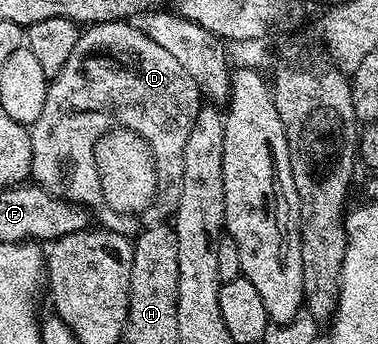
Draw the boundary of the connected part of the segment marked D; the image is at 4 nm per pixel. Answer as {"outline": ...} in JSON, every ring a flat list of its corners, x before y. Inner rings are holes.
{"outline":[[133,22,95,23,87,26,79,34,76,49,72,49,72,57,68,57,64,69,59,75,53,76,52,82,47,86,44,109,38,120,29,128,30,140,32,141,32,169,30,174,33,182,57,199,67,199,70,203,79,203,81,207,90,212,97,222,99,219,102,222,99,224,107,231,117,231,119,233,137,233,141,231,144,225,157,220,159,218,158,211,162,211,166,207,165,197,158,195,158,158,162,155,162,151,158,146,162,143,162,135,174,130,178,137,185,137,190,132,192,107,189,107,186,103,195,102,194,104,197,104,199,102,197,99,200,99,198,86,194,78,184,69,184,65,180,65,180,61,176,61,176,57,172,57,172,53,168,53,168,49,160,49,160,45,156,45,156,41,152,41,152,37,145,35,139,27,134,26],[118,154,127,155,134,163,130,163,125,167,124,164,118,163]]}

